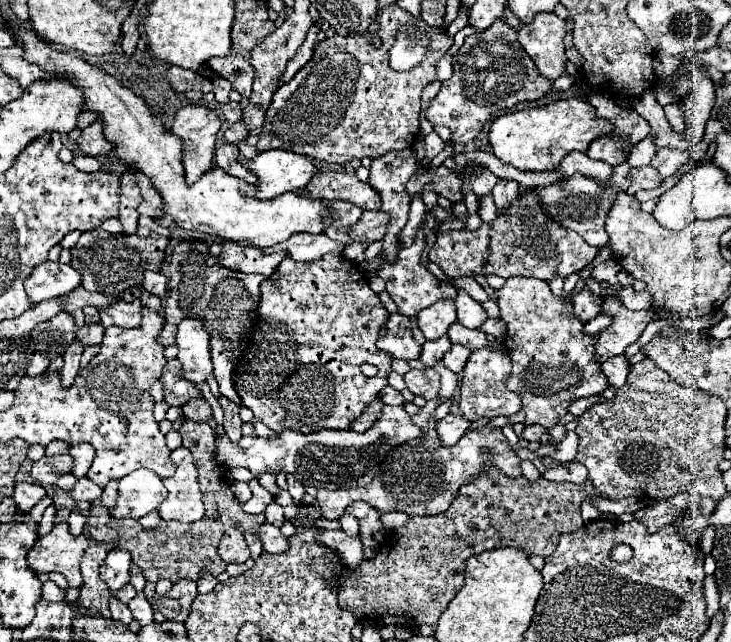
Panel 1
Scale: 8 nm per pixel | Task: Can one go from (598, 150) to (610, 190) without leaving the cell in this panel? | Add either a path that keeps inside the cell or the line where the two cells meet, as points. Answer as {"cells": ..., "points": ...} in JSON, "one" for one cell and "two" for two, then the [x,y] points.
{"cells":"two","points":[[614,168],[627,162]]}

